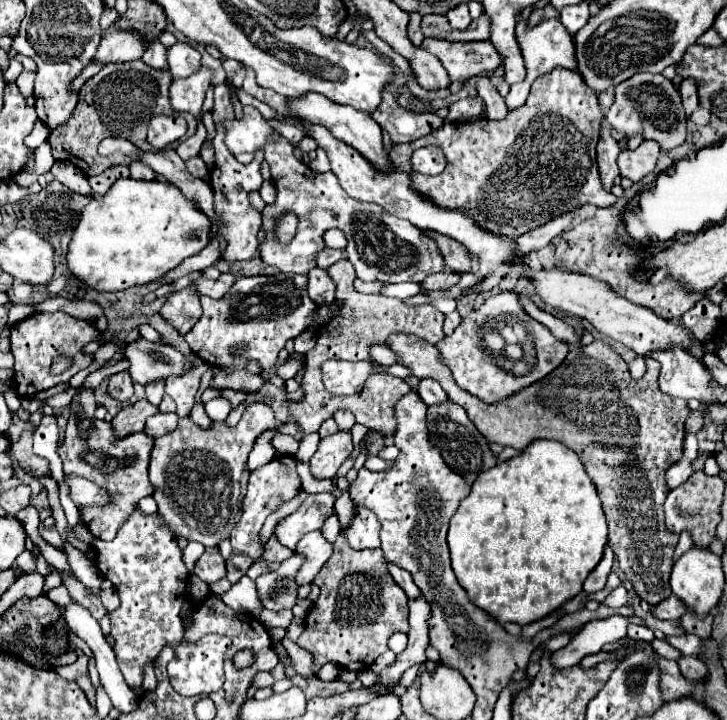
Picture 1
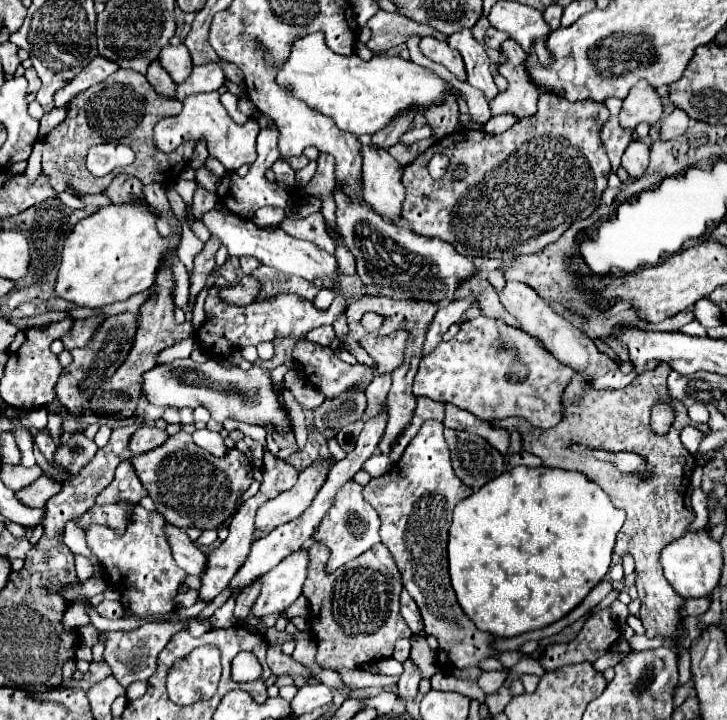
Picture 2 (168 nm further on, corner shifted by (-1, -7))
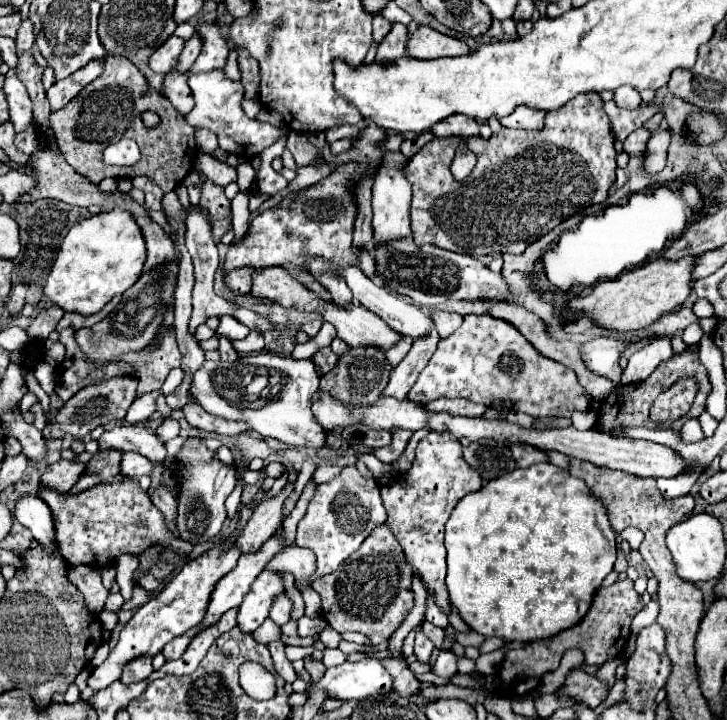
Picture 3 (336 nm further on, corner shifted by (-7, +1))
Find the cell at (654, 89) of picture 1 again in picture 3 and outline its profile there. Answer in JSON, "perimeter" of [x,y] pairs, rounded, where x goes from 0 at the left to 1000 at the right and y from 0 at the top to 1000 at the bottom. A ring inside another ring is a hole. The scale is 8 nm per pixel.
{"perimeter":[[[853,119],[847,128],[845,128],[845,142],[850,144],[850,150],[864,150],[864,153],[872,153],[880,147],[880,131],[872,125],[872,122],[864,122],[864,119]]]}

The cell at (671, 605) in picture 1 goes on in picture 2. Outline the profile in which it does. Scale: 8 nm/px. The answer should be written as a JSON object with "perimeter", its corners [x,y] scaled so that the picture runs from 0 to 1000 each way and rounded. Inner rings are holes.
{"perimeter":[[[977,828],[974,831],[952,831],[952,833],[944,833],[941,842],[935,844],[935,856],[938,858],[946,858],[946,856],[963,856],[974,847],[977,842]]]}

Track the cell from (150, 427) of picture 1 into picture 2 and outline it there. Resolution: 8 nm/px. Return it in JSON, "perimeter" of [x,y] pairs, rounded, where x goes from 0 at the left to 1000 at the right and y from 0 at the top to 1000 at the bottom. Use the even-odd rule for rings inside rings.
{"perimeter":[[[198,592],[190,600],[184,600],[184,606],[179,611],[179,625],[182,625],[182,631],[195,631],[195,628],[204,628],[204,625],[226,617],[228,611],[231,611],[228,597],[217,597],[215,592]]]}

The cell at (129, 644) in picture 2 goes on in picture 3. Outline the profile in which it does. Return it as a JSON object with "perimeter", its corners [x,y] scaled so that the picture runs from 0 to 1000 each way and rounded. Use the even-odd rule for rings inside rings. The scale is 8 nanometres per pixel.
{"perimeter":[[[187,914],[179,922],[173,922],[165,947],[171,950],[182,950],[182,947],[193,947],[201,944],[209,936],[209,914]]]}

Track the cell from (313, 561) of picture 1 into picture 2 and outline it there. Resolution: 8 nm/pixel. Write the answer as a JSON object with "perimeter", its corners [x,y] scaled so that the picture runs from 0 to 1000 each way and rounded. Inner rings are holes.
{"perimeter":[[[415,761],[366,794],[360,800],[360,822],[347,844],[347,853],[352,858],[363,858],[374,850],[391,850],[415,825],[415,814],[424,803],[424,786],[426,769]]]}

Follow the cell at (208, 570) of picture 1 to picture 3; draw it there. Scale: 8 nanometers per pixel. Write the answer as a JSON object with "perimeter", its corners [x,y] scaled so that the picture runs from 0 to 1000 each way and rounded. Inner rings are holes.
{"perimeter":[[[220,672],[215,678],[215,683],[209,686],[209,697],[226,714],[226,719],[234,728],[234,736],[239,739],[239,744],[245,744],[245,739],[239,733],[239,725],[242,725],[242,692],[239,692],[239,686],[226,672]]]}

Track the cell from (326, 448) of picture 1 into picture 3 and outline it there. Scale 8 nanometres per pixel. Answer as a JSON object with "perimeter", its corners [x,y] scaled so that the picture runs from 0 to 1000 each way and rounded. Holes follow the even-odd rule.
{"perimeter":[[[396,669],[382,689],[360,697],[360,700],[347,711],[344,722],[338,725],[338,731],[336,731],[336,736],[330,739],[327,753],[325,753],[325,756],[327,756],[327,764],[330,764],[333,769],[352,767],[352,764],[380,739],[380,733],[382,733],[382,728],[385,728],[385,722],[388,722],[388,700],[391,700],[391,694],[396,692],[396,686],[402,683],[402,678],[404,678],[404,672]]]}

